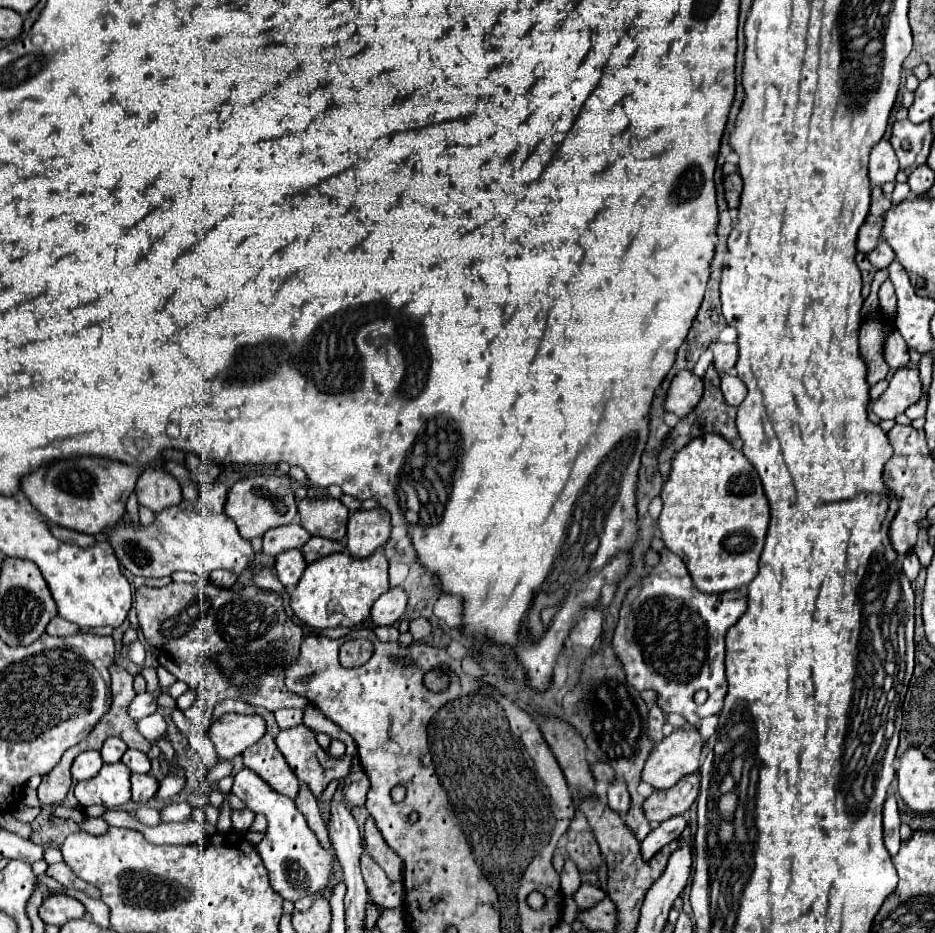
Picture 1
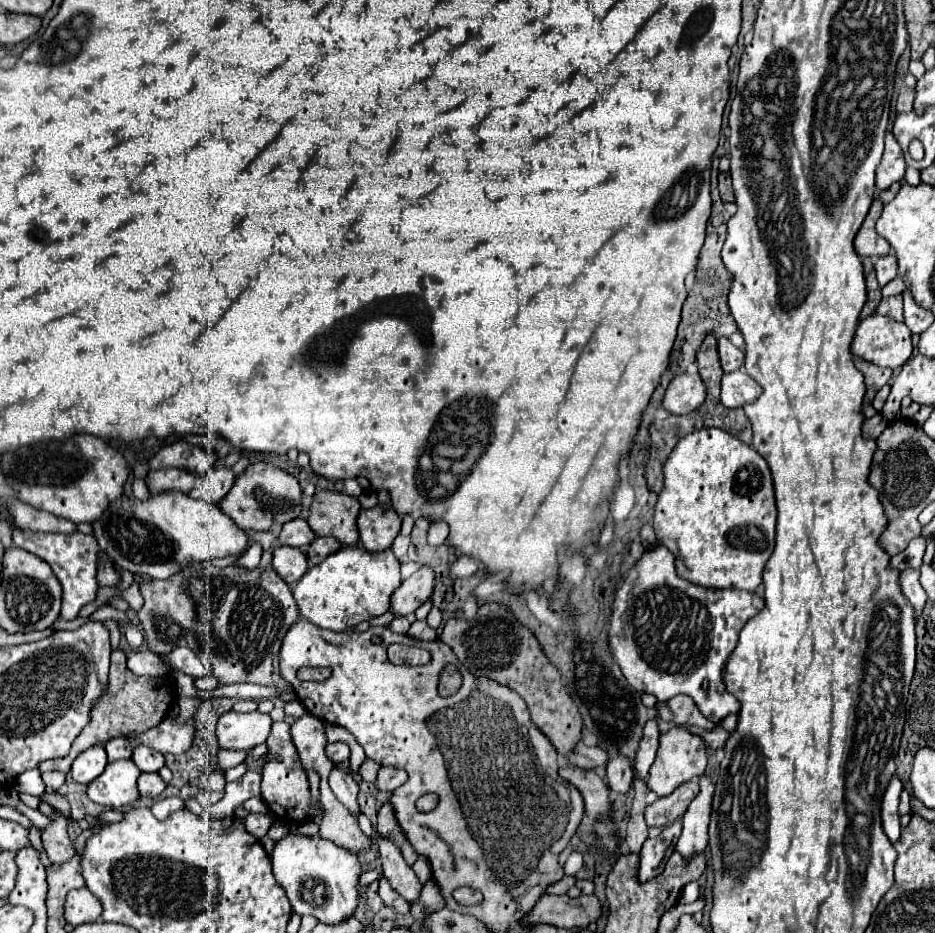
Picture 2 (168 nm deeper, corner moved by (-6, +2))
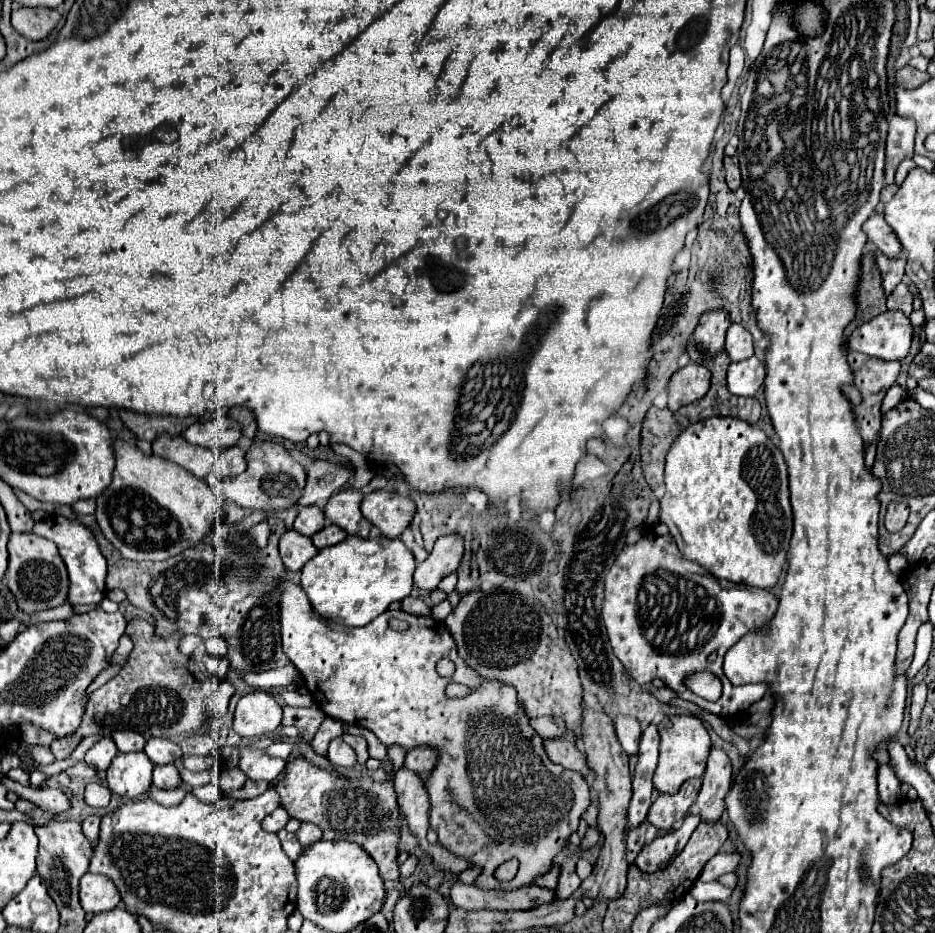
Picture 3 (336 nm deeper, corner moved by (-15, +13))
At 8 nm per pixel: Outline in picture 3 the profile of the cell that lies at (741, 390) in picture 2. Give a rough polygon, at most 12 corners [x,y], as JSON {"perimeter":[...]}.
{"perimeter":[[755,355],[731,363],[727,389],[753,397],[763,385],[765,365]]}

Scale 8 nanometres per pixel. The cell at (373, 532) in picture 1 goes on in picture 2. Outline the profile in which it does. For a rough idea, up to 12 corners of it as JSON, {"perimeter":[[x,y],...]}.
{"perimeter":[[390,506],[360,510],[364,550],[390,548],[402,518]]}

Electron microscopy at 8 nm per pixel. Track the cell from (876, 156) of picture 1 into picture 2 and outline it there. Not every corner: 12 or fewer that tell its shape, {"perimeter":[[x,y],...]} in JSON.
{"perimeter":[[892,132],[876,168],[876,186],[890,188],[904,178],[906,162]]}

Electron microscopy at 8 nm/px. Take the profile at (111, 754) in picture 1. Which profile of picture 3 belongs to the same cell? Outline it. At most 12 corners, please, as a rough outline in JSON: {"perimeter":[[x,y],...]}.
{"perimeter":[[115,731],[121,753],[143,751],[147,739],[137,731]]}

